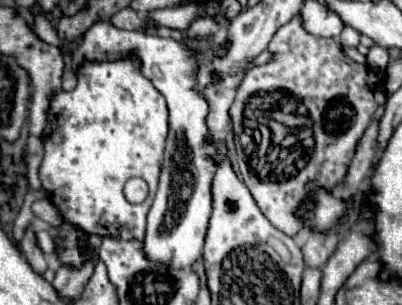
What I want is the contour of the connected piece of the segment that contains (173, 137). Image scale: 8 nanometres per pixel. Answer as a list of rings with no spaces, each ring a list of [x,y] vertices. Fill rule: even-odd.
[[[95,22],[83,36],[81,44],[73,52],[73,72],[83,66],[83,62],[91,62],[91,58],[123,58],[123,54],[139,54],[141,70],[143,76],[151,80],[151,84],[165,96],[167,106],[169,106],[169,136],[167,136],[167,146],[165,146],[165,160],[163,160],[163,170],[161,170],[161,180],[159,180],[159,190],[155,194],[153,206],[147,214],[147,230],[143,236],[143,254],[151,258],[151,262],[163,262],[167,266],[175,268],[191,268],[193,262],[201,256],[203,242],[205,242],[205,232],[211,216],[211,178],[215,172],[215,162],[211,156],[215,154],[215,146],[205,140],[207,136],[207,126],[205,126],[205,116],[207,116],[207,102],[197,90],[197,54],[183,46],[181,42],[173,38],[159,38],[143,32],[129,32],[129,30],[119,30],[111,22]]]

